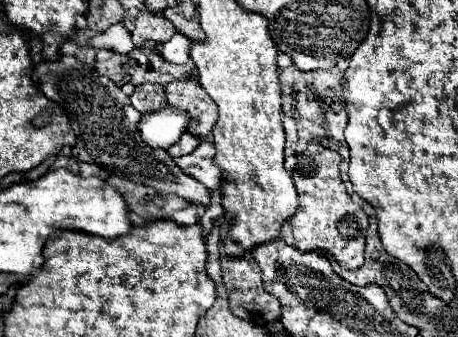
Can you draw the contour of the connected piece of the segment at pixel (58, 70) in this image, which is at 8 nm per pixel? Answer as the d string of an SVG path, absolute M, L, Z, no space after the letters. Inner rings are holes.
M61 56L53 62L43 62L37 66L35 80L41 86L41 92L63 106L69 114L71 126L77 134L77 144L73 146L73 158L77 162L97 164L109 174L129 178L133 182L145 182L145 186L153 186L163 194L177 194L191 204L209 206L209 190L201 186L201 182L181 174L177 164L165 150L155 150L137 136L137 122L141 120L141 112L131 106L131 100L117 88L109 78L95 72L93 66L79 62L73 56ZM79 82L85 82L79 88Z

